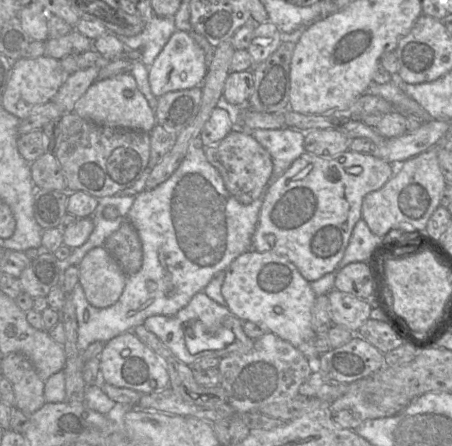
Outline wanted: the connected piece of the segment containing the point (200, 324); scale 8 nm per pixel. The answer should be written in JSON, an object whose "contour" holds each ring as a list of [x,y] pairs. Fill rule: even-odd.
{"contour":[[[204,291],[196,293],[191,301],[174,316],[154,315],[143,325],[186,365],[192,365],[205,356],[222,358],[230,353],[247,353],[254,347],[254,340],[243,331],[243,321],[237,318],[228,307],[221,306]]]}

